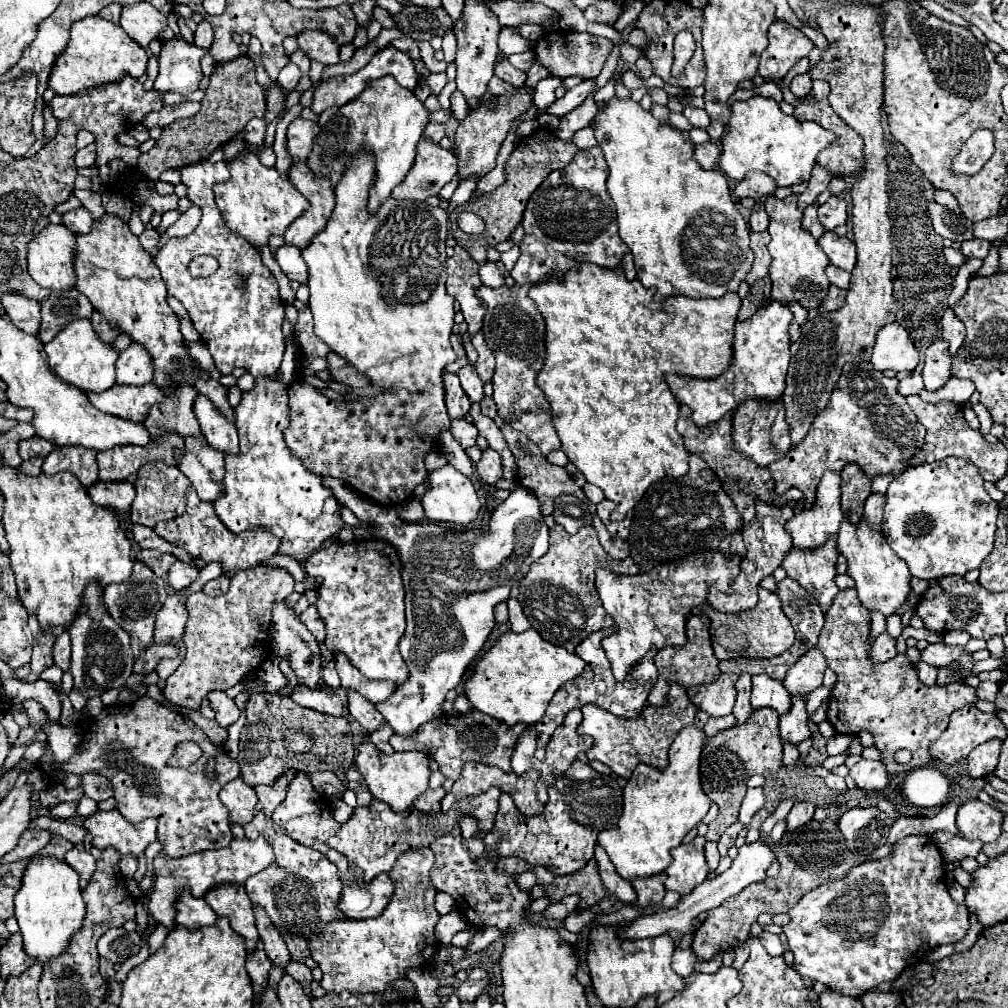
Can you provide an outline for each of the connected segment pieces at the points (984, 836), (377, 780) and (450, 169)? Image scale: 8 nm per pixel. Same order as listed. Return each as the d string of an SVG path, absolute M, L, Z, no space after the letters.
M969 800L959 808L957 826L967 840L993 842L1001 834L1003 812L981 800Z
M369 740L361 742L357 750L359 752L355 756L355 766L363 774L367 788L377 800L387 802L395 812L403 812L409 806L413 806L415 798L429 788L431 770L429 770L429 756L425 752L393 752L391 756L387 756L379 752L375 744L371 744Z
M425 138L423 144L419 144L419 152L417 152L417 158L415 158L415 164L413 164L411 172L403 178L401 184L395 186L393 198L399 198L399 200L427 200L429 196L437 196L439 190L455 174L457 174L457 158L455 158L453 150L445 150L437 142L433 142L431 138Z

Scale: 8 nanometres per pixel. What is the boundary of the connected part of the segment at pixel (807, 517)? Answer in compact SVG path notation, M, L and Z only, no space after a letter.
M823 472L815 504L787 520L785 528L791 532L795 548L817 548L817 544L823 544L831 534L839 532L839 524L843 520L839 484L841 472Z

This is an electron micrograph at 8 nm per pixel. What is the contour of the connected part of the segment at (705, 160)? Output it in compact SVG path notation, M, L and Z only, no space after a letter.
M705 142L695 146L695 160L701 164L703 170L713 170L715 160L717 160L717 144L715 142Z

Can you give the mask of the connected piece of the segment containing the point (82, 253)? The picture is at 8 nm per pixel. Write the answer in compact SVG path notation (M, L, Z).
M103 214L93 222L89 234L75 236L75 288L89 298L95 310L99 310L111 324L117 324L121 332L129 334L133 342L141 342L153 358L155 378L163 392L171 392L179 380L173 376L173 358L185 362L185 376L195 382L191 374L191 356L185 350L183 336L179 332L179 320L167 304L167 290L153 262L153 256L143 250L139 238L129 230L127 222L113 214Z

